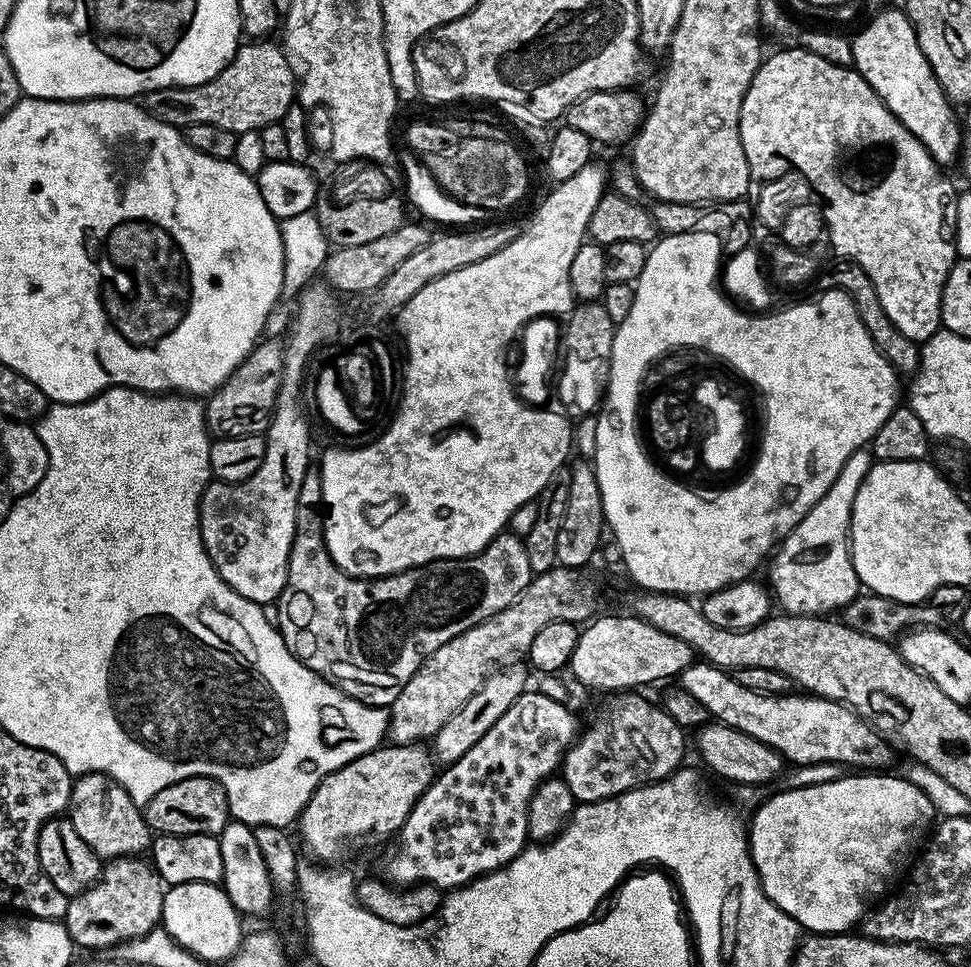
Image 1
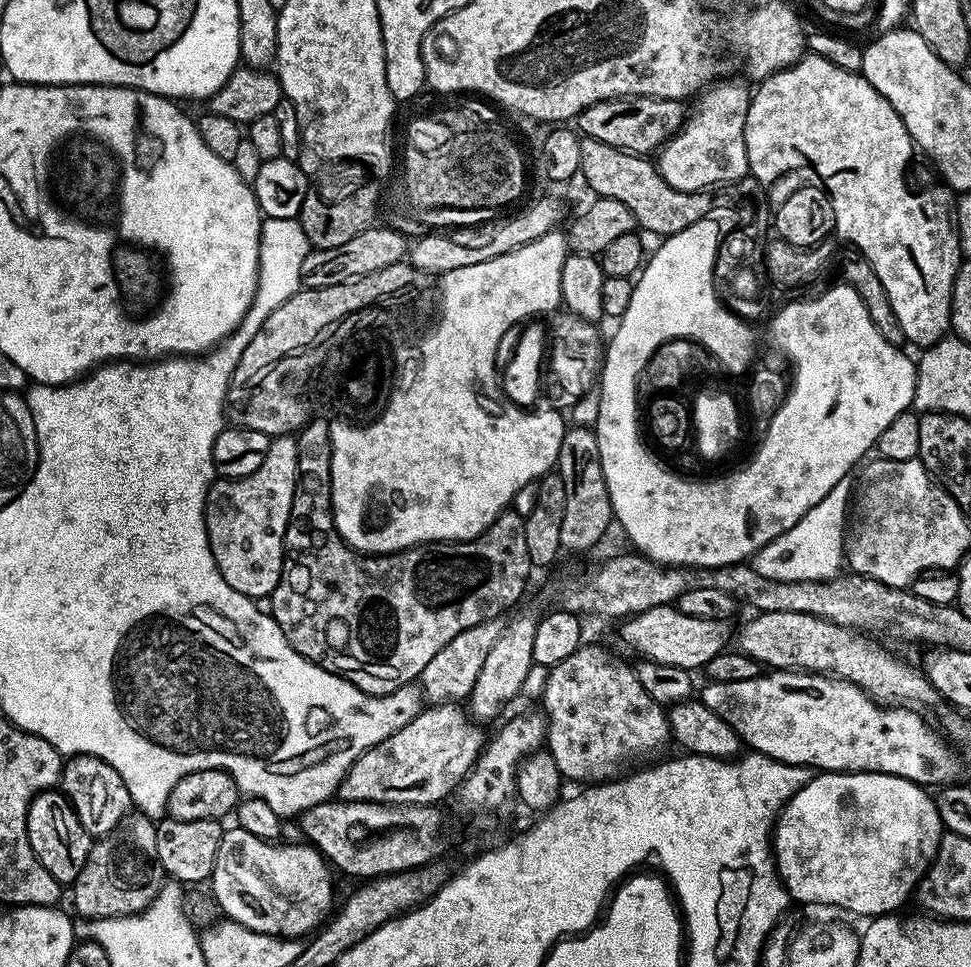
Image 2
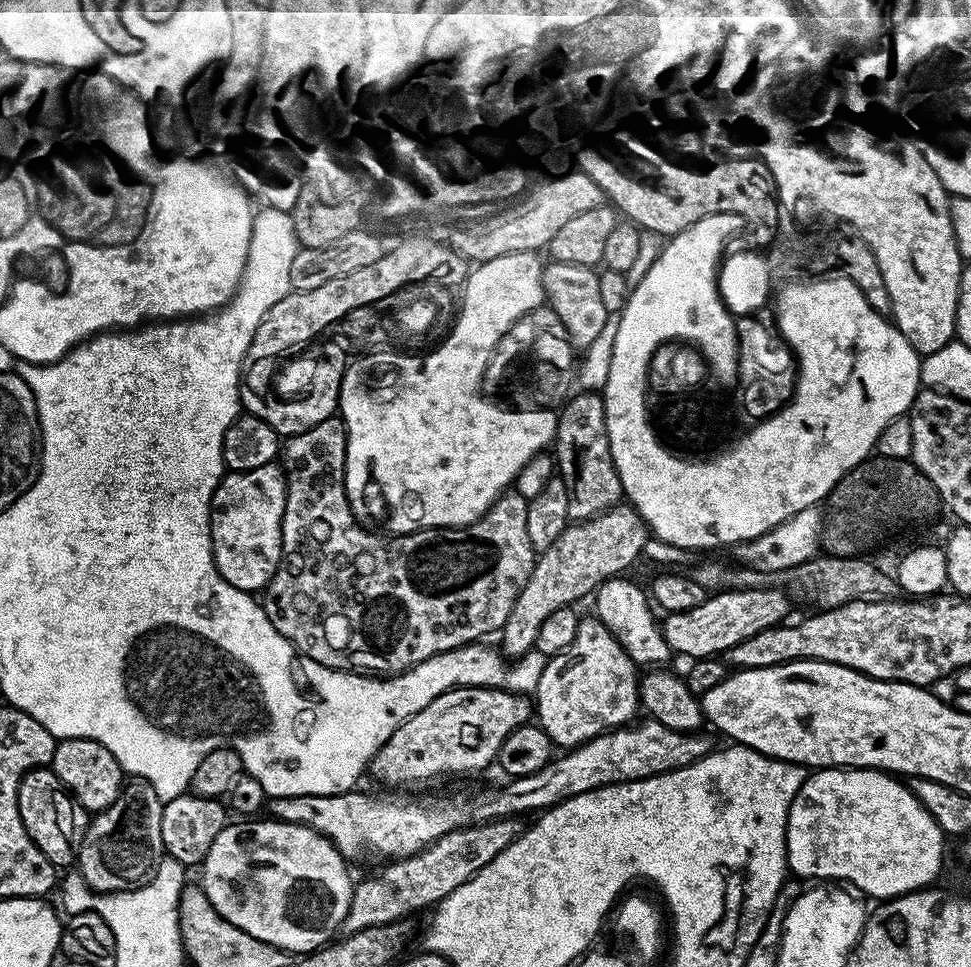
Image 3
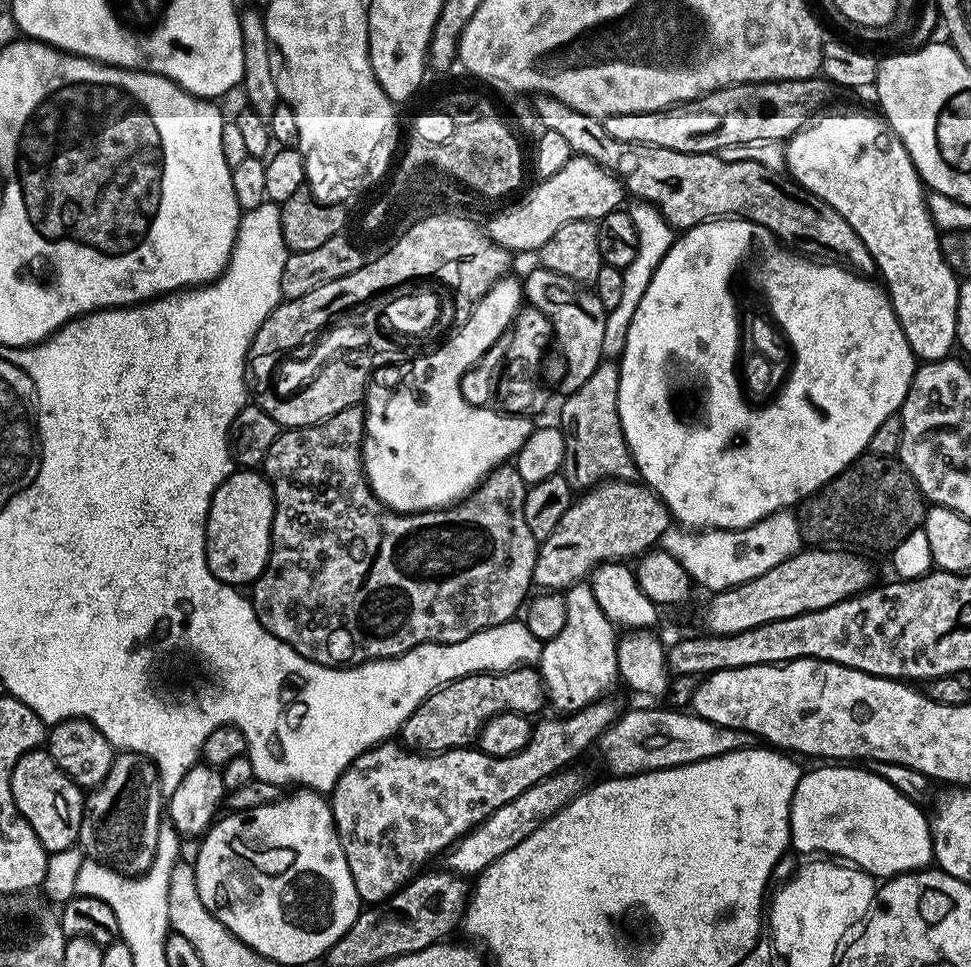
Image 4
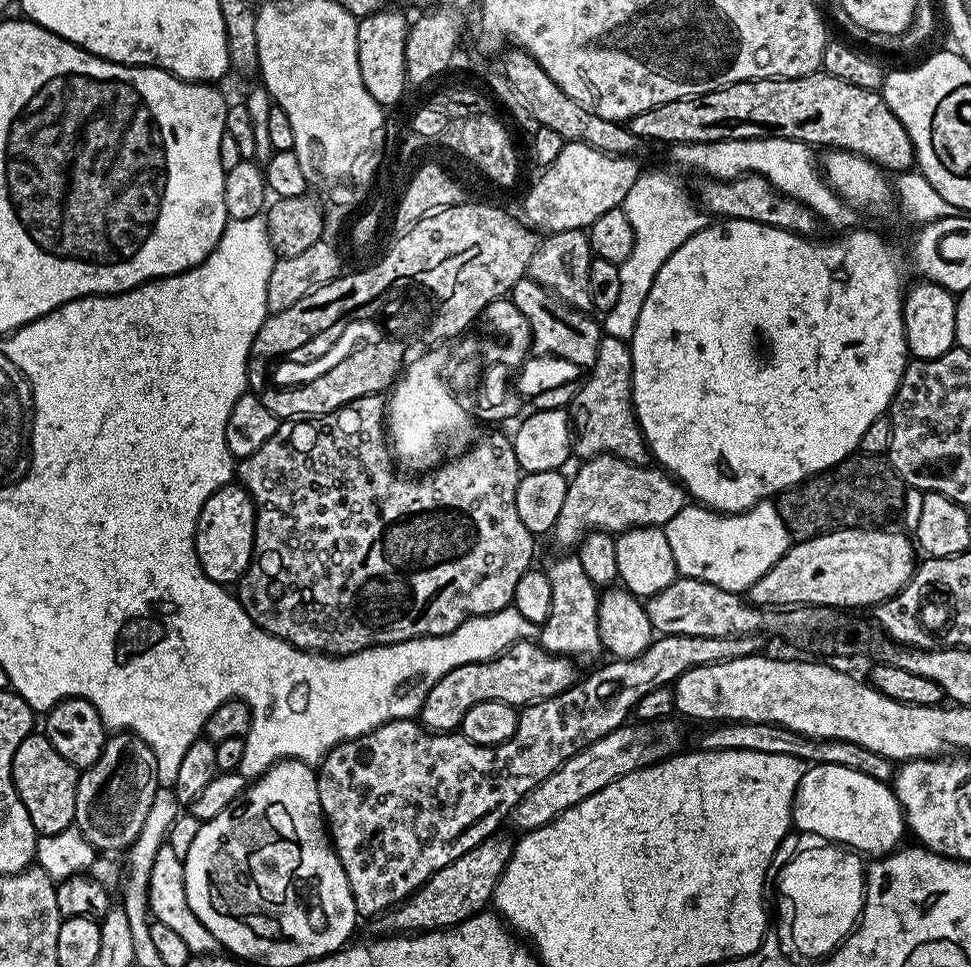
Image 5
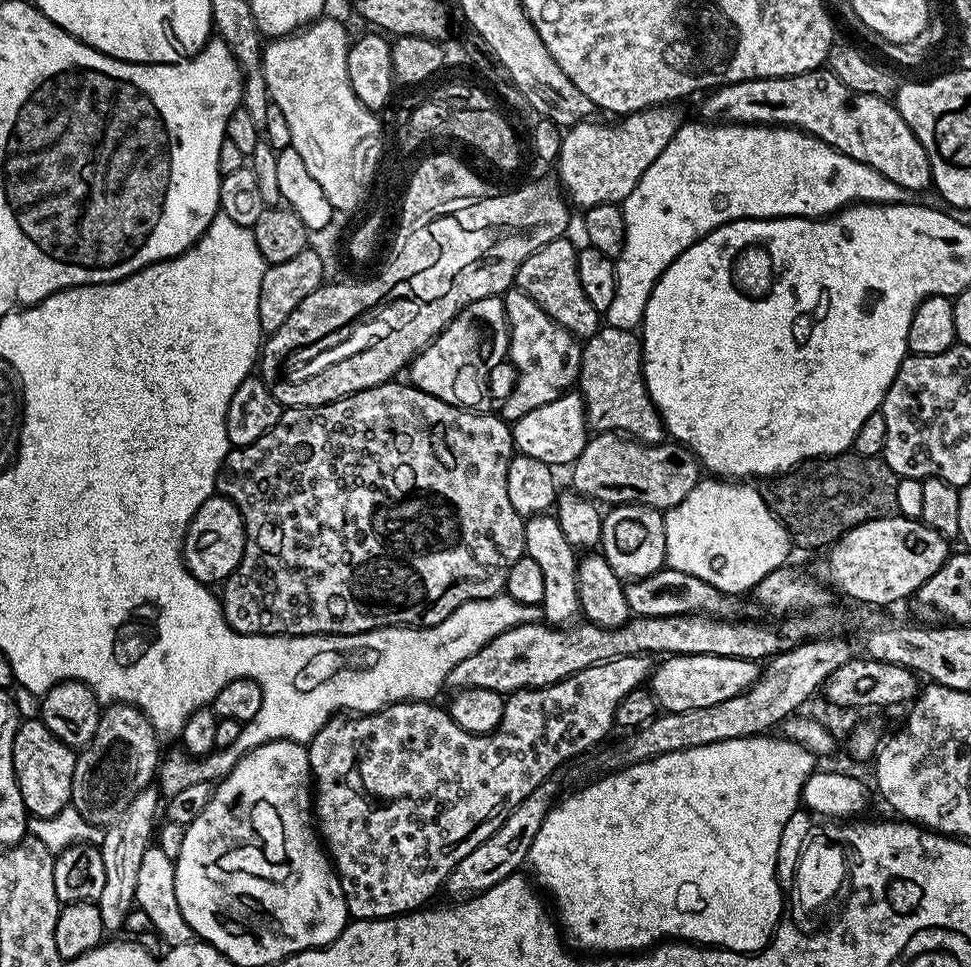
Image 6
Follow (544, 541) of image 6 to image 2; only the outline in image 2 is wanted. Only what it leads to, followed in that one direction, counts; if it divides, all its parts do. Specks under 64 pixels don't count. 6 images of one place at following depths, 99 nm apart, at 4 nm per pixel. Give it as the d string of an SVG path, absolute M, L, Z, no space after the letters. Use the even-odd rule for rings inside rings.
M585 643L578 650L574 650L574 654L570 654L570 658L562 658L562 662L558 662L554 667L548 669L542 703L544 703L542 712L548 722L546 751L552 755L554 762L558 762L558 770L560 771L561 777L565 781L577 780L580 786L591 786L593 784L602 784L610 780L615 780L621 774L627 773L637 766L644 766L649 762L655 761L659 757L656 755L663 750L664 743L669 743L670 740L667 711L661 705L655 704L650 698L650 694L646 694L646 690L642 690L642 682L638 682L633 665L631 663L629 665L623 664L618 657L611 656L606 649L599 648L596 644Z

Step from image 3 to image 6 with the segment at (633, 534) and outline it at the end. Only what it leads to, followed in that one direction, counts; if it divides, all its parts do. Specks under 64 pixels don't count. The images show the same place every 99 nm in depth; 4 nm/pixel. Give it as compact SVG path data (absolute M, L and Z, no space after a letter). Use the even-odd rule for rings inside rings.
M598 432L588 439L582 454L578 454L578 458L571 464L570 472L573 484L571 487L579 495L591 498L601 505L645 504L651 508L667 510L678 506L678 502L682 502L682 498L686 498L690 490L694 490L694 486L702 478L702 465L695 454L682 444L641 444L639 440L619 432Z

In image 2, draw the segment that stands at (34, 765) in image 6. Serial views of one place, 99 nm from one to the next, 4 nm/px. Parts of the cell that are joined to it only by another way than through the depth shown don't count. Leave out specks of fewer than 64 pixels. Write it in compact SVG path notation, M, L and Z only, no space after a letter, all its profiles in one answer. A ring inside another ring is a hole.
M49 790L35 796L26 818L26 830L38 862L50 870L52 877L61 886L72 885L78 874L82 874L82 866L86 866L94 837L84 829L82 822L78 822L78 814L63 791Z

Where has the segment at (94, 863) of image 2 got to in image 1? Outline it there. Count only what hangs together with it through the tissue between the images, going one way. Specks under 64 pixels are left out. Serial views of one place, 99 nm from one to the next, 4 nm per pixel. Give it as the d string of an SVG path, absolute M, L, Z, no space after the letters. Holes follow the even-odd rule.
M117 856L101 867L100 876L80 896L71 897L68 909L62 921L64 929L70 934L73 945L80 948L109 948L130 941L139 936L150 934L162 921L162 906L166 885L164 879L158 875L155 867L147 859L140 856Z

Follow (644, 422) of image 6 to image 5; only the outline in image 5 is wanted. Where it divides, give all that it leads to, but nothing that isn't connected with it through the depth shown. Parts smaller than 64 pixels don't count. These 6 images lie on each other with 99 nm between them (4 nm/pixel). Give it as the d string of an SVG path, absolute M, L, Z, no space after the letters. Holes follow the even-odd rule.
M601 335L598 354L582 383L570 405L573 453L577 457L580 455L581 461L589 460L591 456L617 456L631 464L647 465L650 449L640 432L632 405L631 347L618 338Z

